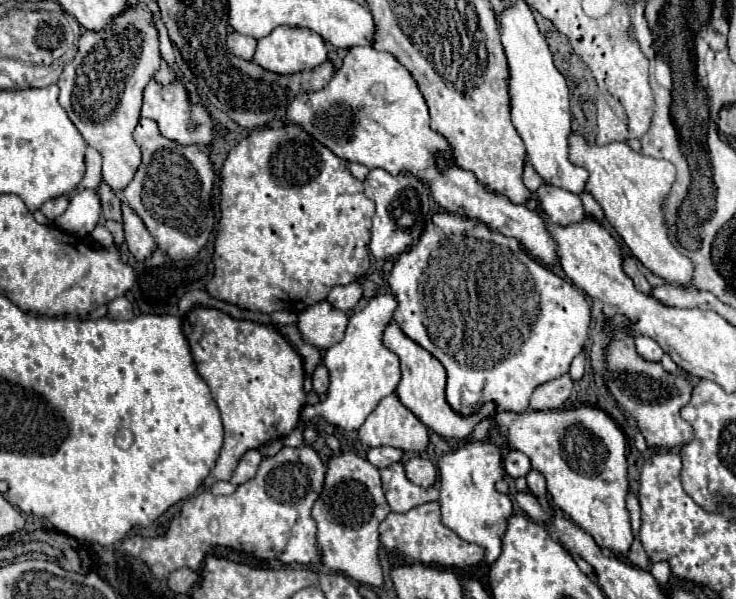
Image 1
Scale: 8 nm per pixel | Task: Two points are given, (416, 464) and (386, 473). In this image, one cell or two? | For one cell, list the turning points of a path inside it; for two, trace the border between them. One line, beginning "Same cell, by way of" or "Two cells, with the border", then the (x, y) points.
Two cells, with the border (403, 464), (405, 476), (407, 476), (407, 478), (413, 484), (417, 484), (417, 486), (422, 486), (423, 488), (429, 488), (429, 486), (437, 484)

